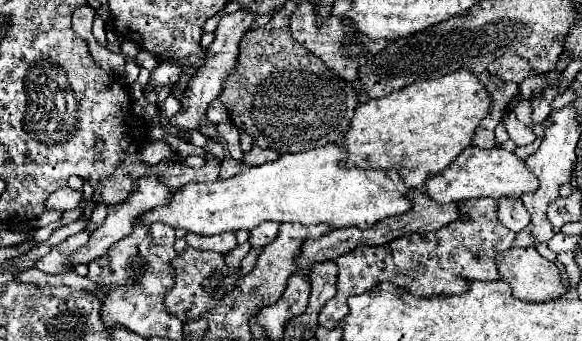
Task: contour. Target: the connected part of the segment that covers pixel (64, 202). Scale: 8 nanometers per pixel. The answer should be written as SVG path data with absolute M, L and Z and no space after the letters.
M64 187L64 189L58 189L54 191L48 201L46 201L46 207L54 207L54 209L76 209L78 203L82 199L82 191L74 191L70 187Z

